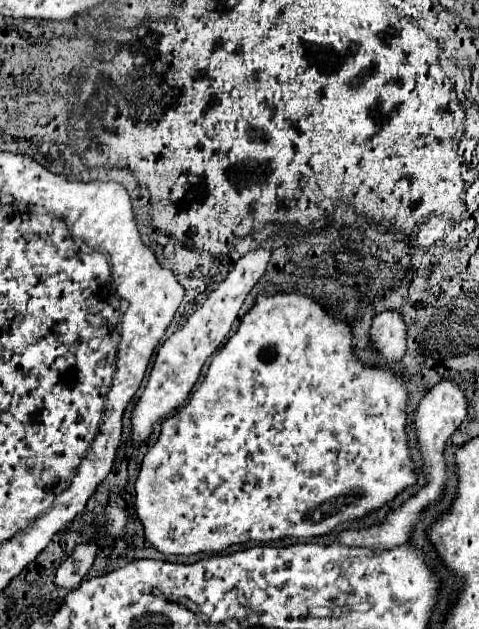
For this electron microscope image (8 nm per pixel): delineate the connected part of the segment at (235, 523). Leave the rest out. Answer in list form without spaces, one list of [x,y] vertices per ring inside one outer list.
[[[301,294],[259,296],[257,304],[243,316],[239,330],[219,350],[205,374],[205,380],[191,396],[189,404],[175,416],[163,420],[159,440],[143,458],[139,478],[135,482],[135,508],[145,526],[145,538],[163,554],[197,554],[223,552],[233,544],[245,542],[273,542],[279,538],[311,538],[323,536],[343,524],[345,520],[363,518],[375,508],[393,500],[403,488],[415,484],[413,462],[405,436],[405,400],[407,390],[391,370],[365,368],[351,352],[351,328],[337,314],[325,312],[323,306]]]

